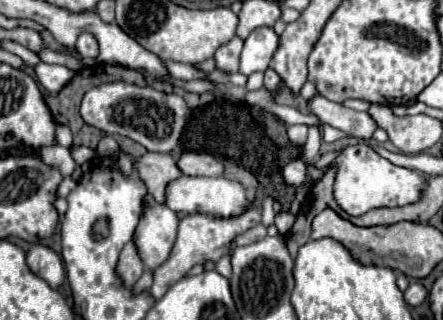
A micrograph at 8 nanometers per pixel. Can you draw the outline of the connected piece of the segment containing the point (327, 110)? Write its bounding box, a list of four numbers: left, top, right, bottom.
[309,95,377,139]

